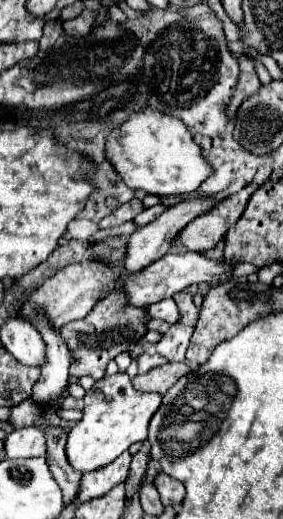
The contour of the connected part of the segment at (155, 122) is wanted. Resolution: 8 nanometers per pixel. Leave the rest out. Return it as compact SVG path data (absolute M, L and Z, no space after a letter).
M141 110L139 114L133 114L117 130L117 134L113 132L107 140L107 158L117 166L117 172L129 188L144 190L155 196L191 194L213 174L201 146L195 144L185 124L155 110Z

